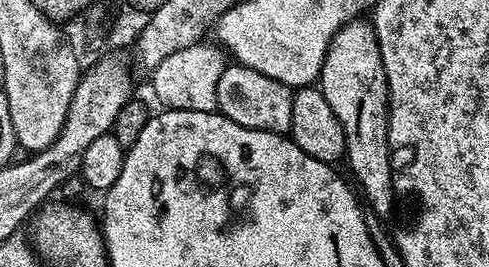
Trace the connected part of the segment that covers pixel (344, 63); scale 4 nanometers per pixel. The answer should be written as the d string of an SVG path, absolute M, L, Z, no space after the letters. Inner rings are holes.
M355 18L334 35L320 77L320 87L328 106L332 106L340 126L344 126L346 139L345 163L350 163L350 170L358 179L357 187L362 187L361 195L366 195L365 203L386 220L394 208L394 188L396 177L390 161L388 146L388 74L384 74L384 58L380 58L380 42L376 30L369 19Z

